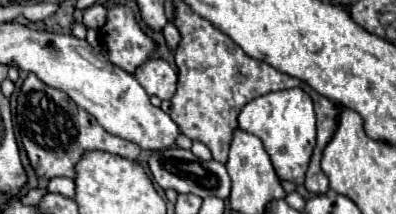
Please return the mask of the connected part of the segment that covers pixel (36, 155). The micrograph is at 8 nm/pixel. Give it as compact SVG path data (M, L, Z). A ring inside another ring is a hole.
M32 73L26 77L22 91L18 95L18 109L16 109L16 121L20 125L22 145L28 153L28 159L36 171L38 177L76 177L76 163L84 157L88 151L106 151L112 155L120 155L124 159L136 159L140 153L140 147L132 141L120 139L116 135L106 133L100 123L84 113L66 93L60 93L58 89L48 87L46 83L38 81Z

